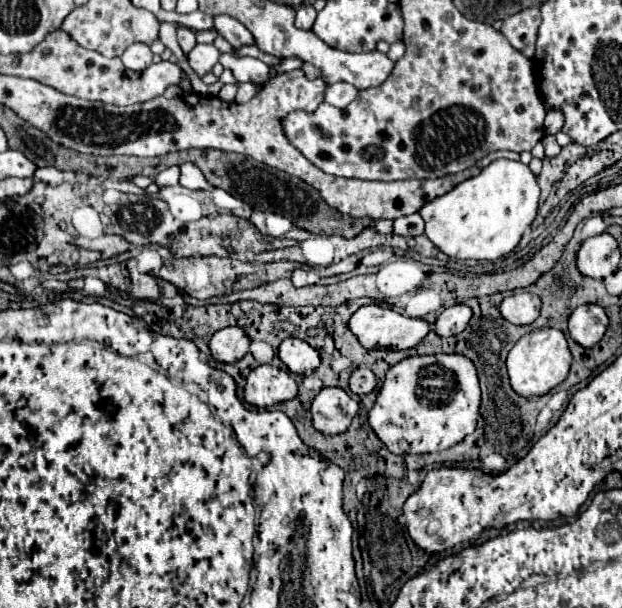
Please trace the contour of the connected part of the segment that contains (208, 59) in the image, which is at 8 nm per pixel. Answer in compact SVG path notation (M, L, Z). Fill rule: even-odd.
M197 44L189 54L187 54L189 66L199 74L207 74L211 72L211 68L217 64L219 60L219 50L213 44Z

